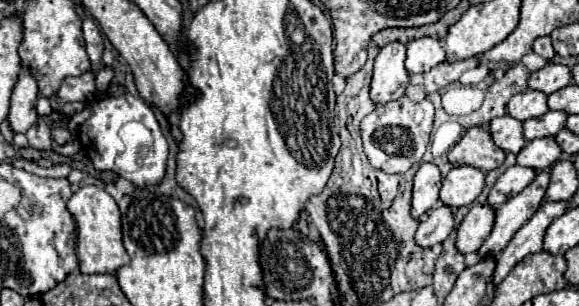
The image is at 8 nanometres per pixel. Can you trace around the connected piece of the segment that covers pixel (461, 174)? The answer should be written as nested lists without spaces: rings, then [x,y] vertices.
[[[472,165],[452,167],[450,173],[444,177],[440,201],[448,207],[470,205],[484,189],[484,179],[486,179],[486,173]]]

